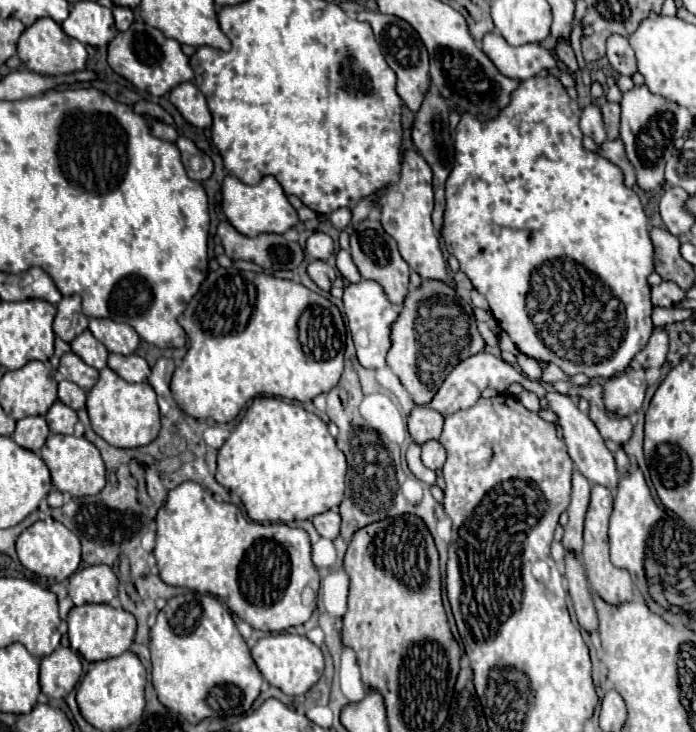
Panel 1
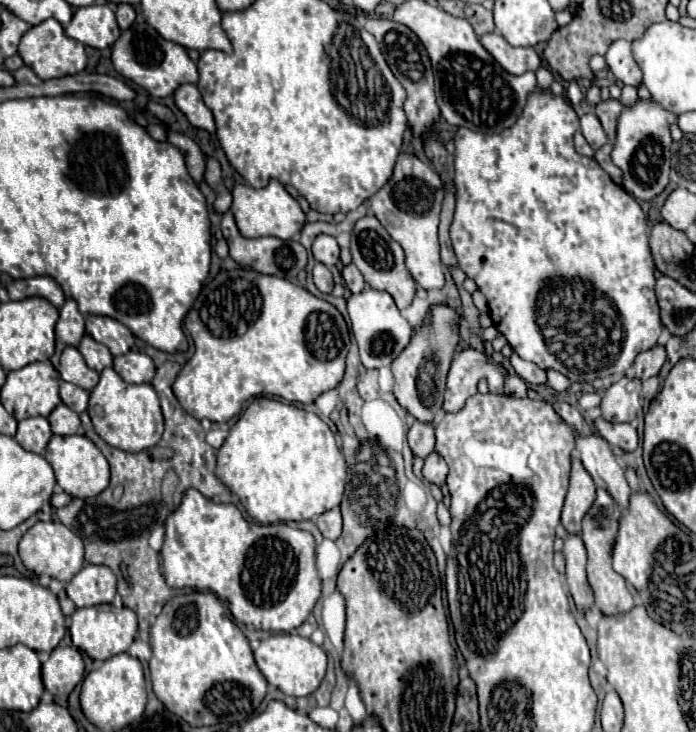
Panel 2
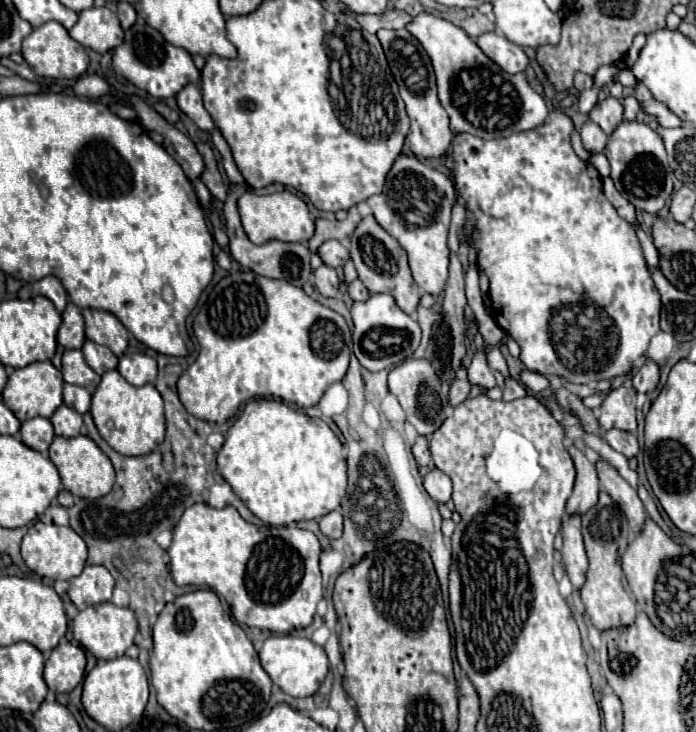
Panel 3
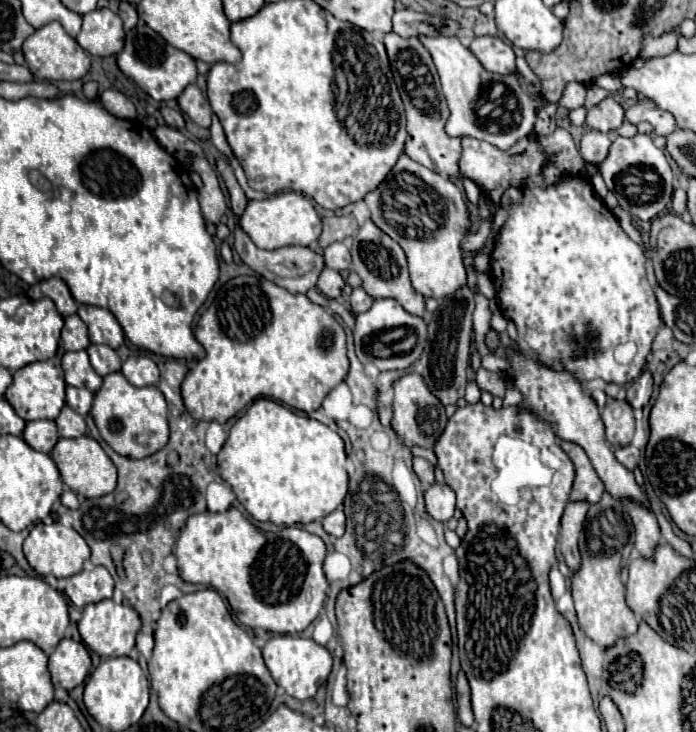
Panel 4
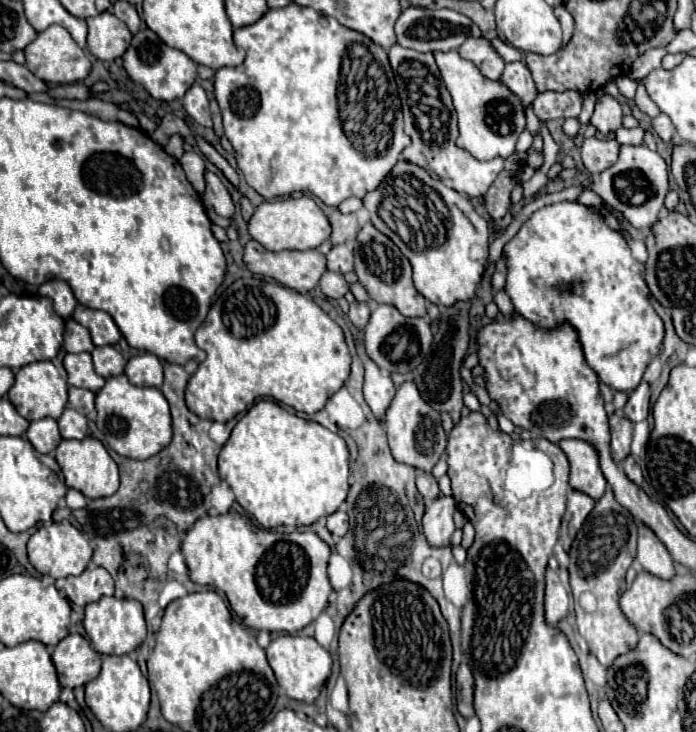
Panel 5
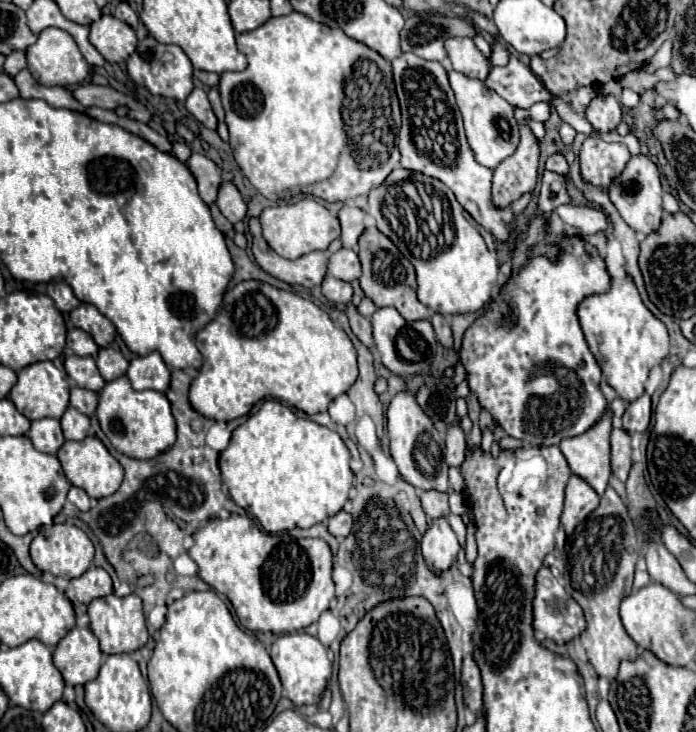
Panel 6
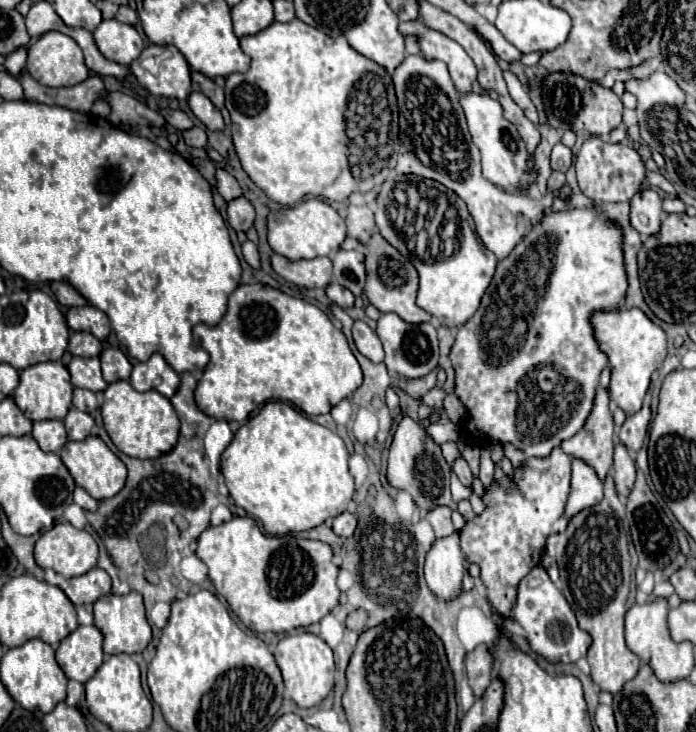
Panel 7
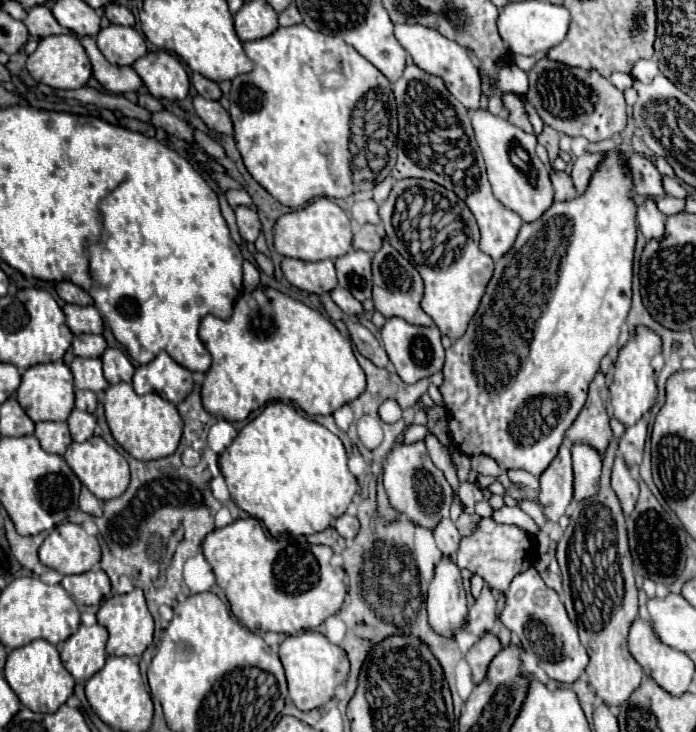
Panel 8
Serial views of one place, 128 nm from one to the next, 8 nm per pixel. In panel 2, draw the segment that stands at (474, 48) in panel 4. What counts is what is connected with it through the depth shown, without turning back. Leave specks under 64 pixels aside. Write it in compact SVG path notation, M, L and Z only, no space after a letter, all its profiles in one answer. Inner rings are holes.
M498 32L484 34L480 38L480 44L494 56L494 60L512 74L524 74L526 70L538 70L542 66L540 56L534 52L534 48L522 48L522 46L510 46Z

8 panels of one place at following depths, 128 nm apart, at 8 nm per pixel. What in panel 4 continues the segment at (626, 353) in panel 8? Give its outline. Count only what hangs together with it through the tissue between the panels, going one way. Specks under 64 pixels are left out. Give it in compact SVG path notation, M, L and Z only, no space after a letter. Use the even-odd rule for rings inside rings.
M536 136L518 140L506 152L476 138L464 138L462 148L462 176L474 180L492 202L510 206L510 216L500 228L500 238L490 256L490 278L504 316L516 322L518 336L534 350L540 362L548 366L560 364L578 380L602 378L614 384L636 380L660 326L660 308L654 288L646 278L646 258L640 244L630 240L606 204L602 200L598 202L586 176L560 178L556 184L542 188L540 172L548 156L540 148ZM624 344L632 344L636 350L630 360L620 362L616 350Z

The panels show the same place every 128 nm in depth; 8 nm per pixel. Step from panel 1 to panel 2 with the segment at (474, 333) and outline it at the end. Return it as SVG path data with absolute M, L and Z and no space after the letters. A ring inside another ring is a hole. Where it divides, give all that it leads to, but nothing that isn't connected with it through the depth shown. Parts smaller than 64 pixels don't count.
M438 304L432 306L432 322L430 326L420 326L414 330L412 342L404 352L392 362L394 374L394 396L398 404L416 420L424 420L432 424L436 414L442 410L444 402L444 388L446 388L446 374L450 368L450 360L456 352L458 342L458 326L456 326L456 310Z

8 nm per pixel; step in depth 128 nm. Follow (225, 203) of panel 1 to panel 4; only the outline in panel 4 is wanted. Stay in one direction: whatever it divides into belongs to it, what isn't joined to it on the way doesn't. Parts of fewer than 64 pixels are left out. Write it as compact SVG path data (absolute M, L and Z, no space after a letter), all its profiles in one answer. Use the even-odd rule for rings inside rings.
M284 192L266 200L250 200L246 212L240 218L240 226L252 238L252 242L264 250L276 250L284 246L310 246L322 234L322 220L316 214L314 204L298 192Z

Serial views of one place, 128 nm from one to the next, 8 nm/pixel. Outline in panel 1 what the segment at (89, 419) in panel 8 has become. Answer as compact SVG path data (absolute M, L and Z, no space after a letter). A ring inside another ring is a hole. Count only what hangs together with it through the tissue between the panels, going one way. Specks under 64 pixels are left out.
M54 402L52 408L46 414L46 420L48 420L48 426L50 426L52 432L56 432L56 434L74 434L74 424L78 422L78 416L66 404Z

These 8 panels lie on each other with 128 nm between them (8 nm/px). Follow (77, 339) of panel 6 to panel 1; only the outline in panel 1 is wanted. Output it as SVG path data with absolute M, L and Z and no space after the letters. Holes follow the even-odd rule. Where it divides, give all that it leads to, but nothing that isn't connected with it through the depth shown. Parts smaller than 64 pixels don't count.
M80 296L62 298L56 308L58 314L54 318L54 334L64 342L72 342L80 332L88 328L88 318L80 308Z

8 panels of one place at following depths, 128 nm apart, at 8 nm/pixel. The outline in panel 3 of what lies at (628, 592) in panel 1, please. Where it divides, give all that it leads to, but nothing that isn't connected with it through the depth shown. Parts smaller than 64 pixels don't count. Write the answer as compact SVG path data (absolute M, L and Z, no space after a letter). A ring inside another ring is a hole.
M602 490L600 500L582 516L582 536L590 568L586 582L580 588L580 598L586 608L586 616L594 628L600 632L608 628L622 628L634 624L636 602L622 586L622 568L618 562L618 538L622 534L622 512L620 506Z

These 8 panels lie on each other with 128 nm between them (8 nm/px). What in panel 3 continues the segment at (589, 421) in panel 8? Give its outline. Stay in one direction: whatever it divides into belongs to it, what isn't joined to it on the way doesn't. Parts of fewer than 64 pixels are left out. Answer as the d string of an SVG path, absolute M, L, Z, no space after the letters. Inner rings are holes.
M570 446L568 452L570 452L574 466L576 466L574 492L566 504L566 514L570 516L570 514L584 514L586 510L590 510L596 504L598 492L600 492L600 480L598 480L598 472L596 472L594 462L590 462L580 448Z

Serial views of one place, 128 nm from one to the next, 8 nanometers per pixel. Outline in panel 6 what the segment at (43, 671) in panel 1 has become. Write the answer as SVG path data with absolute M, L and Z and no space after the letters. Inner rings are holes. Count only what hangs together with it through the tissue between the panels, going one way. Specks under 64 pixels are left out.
M87 614L78 616L74 630L58 642L54 650L54 664L62 672L66 684L72 686L82 686L98 676L102 652L90 630Z

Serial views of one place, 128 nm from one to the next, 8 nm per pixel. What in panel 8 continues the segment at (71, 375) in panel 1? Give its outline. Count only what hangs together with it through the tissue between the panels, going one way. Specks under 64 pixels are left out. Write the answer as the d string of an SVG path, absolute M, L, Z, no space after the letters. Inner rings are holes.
M74 358L70 364L72 374L74 374L74 386L76 388L86 388L92 392L106 390L110 384L102 376L102 360L100 358Z

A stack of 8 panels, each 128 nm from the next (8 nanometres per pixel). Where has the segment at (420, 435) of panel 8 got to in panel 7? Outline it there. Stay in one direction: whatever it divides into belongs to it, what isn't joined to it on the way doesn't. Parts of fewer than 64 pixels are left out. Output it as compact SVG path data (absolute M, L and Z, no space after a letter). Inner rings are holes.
M440 422L440 424L430 424L428 428L426 428L426 432L434 438L434 442L446 442L446 440L458 440L458 428L452 428L452 426L448 426L448 424L444 424L444 422Z

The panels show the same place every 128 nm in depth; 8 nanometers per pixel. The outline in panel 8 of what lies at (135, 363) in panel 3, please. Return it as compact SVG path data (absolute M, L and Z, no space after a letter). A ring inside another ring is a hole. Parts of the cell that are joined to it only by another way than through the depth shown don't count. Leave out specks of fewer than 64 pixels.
M160 352L150 364L136 368L132 386L136 394L156 392L172 404L178 404L192 392L194 382L188 368L176 364L166 352Z

